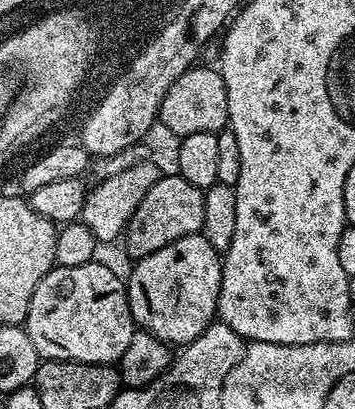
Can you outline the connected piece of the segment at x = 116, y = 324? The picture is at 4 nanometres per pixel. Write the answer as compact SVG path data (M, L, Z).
M100 261L70 267L54 265L45 274L43 281L39 281L31 297L31 305L23 326L31 337L31 345L35 345L42 360L62 359L68 363L116 364L123 357L123 353L127 353L127 345L131 345L131 337L135 330L126 280L122 276L120 279L111 268L104 267Z

